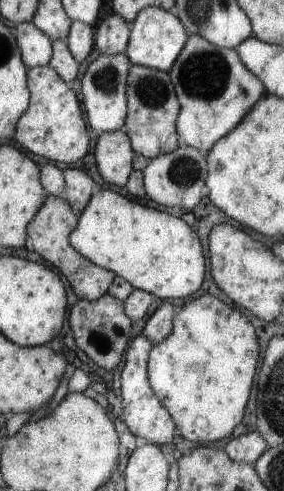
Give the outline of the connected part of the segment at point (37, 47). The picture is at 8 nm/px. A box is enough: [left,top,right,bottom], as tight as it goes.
[17,21,52,67]

